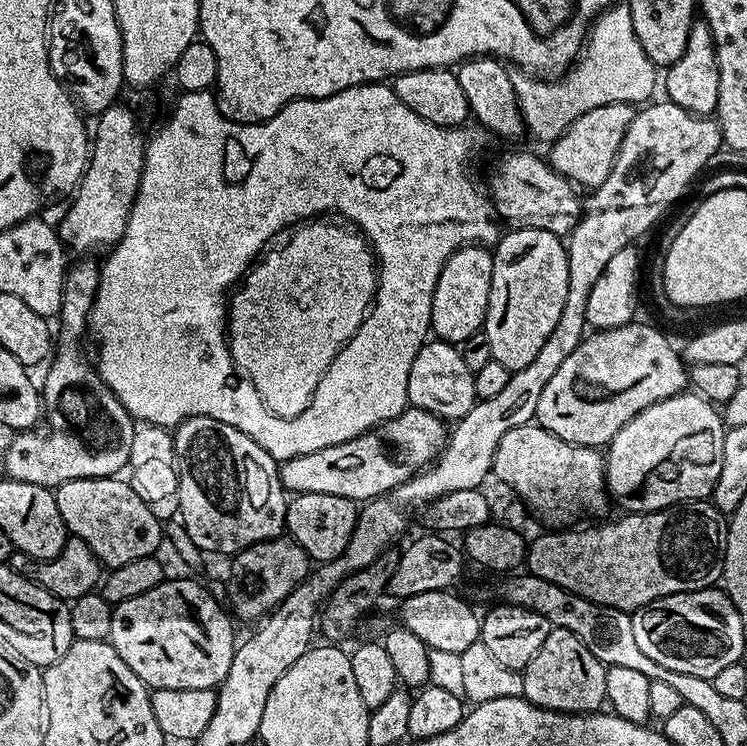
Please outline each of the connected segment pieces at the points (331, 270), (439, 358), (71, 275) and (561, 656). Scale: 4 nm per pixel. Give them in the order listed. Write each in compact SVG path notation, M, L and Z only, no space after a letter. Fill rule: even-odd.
M312 218L307 222L297 223L295 226L281 232L268 245L266 251L257 259L256 263L244 273L240 283L235 285L234 291L226 304L226 335L228 338L228 349L232 355L232 363L242 373L243 379L249 380L254 386L254 390L258 390L264 405L274 415L281 416L287 420L302 414L302 410L306 410L306 406L312 404L314 390L318 390L318 382L322 382L322 374L326 374L330 362L334 362L334 358L344 349L346 342L350 342L350 338L354 338L358 326L362 326L362 322L372 306L372 301L376 298L378 265L371 244L364 239L363 235L355 227L349 226L344 222L335 224L334 221L328 219L332 218Z
M429 339L418 350L414 366L410 366L408 403L411 407L426 410L445 422L463 420L477 402L475 377L476 374L470 370L470 366L462 362L462 354L457 345L447 344L445 340Z
M80 258L76 265L67 269L64 278L64 293L62 294L62 306L58 313L58 321L60 320L60 332L58 328L58 335L54 340L54 355L51 357L50 363L47 365L48 373L44 376L44 384L42 383L42 423L31 430L20 430L15 433L16 436L8 444L8 449L4 452L4 472L3 475L10 480L17 480L18 482L34 482L34 486L42 486L43 488L56 489L60 484L65 484L71 480L93 480L99 476L115 477L117 474L123 473L128 467L128 459L130 458L130 442L134 442L134 434L137 430L137 425L134 423L132 416L122 406L122 402L110 390L110 386L106 386L106 382L101 378L99 372L95 367L84 357L84 348L80 343L84 340L84 332L89 331L90 317L92 314L92 307L96 301L98 294L98 286L100 285L100 268L95 264L95 259Z
M553 628L551 634L542 642L538 654L530 658L524 671L524 699L534 706L554 710L583 714L598 712L606 704L606 666L570 630Z

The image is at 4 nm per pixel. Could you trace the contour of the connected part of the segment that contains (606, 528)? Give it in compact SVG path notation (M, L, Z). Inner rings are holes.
M711 499L684 500L680 504L672 504L668 508L663 508L657 512L629 512L621 515L621 520L616 520L613 524L600 524L597 528L580 528L575 530L544 530L541 536L531 537L528 545L528 555L526 557L526 568L529 573L538 578L546 578L546 582L554 582L554 586L562 586L562 590L578 594L587 600L593 600L596 604L617 608L629 614L636 609L654 602L658 598L666 598L670 594L679 592L693 592L703 588L711 588L723 577L724 574L724 551L728 541L729 521L725 513L719 512Z

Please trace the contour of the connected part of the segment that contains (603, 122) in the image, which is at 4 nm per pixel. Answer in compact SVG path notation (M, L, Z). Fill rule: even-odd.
M610 102L606 106L586 110L558 139L551 141L549 148L552 149L546 153L548 163L558 170L558 174L581 189L591 190L602 186L614 166L614 158L618 158L622 138L626 138L626 130L636 114L637 109L626 102Z

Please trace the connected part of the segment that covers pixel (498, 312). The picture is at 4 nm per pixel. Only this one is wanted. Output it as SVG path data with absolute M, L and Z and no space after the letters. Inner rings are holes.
M513 228L505 231L500 239L494 245L492 252L492 281L490 282L490 302L486 310L486 318L482 331L486 334L486 338L490 338L490 354L493 360L502 362L502 366L506 366L509 372L517 372L522 370L522 366L530 366L530 362L534 362L534 358L538 355L538 350L542 350L546 338L550 338L550 333L554 331L554 326L558 326L558 317L562 315L562 306L566 306L566 290L568 289L568 249L565 241L559 236L555 236L548 230L530 229L530 228Z

